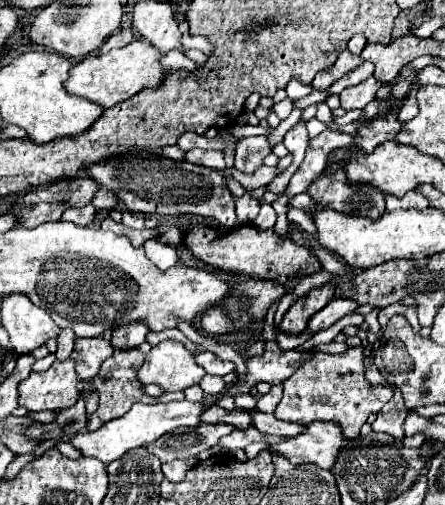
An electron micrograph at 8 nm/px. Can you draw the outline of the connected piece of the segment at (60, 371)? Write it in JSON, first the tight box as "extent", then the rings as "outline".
{"extent":[18,360,78,412],"outline":[[[74,360],[54,362],[46,372],[32,372],[26,382],[22,382],[18,404],[28,412],[60,412],[74,406],[78,400],[78,374],[74,370]]]}

